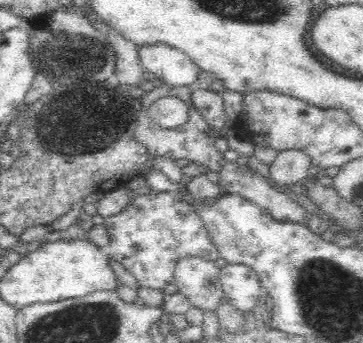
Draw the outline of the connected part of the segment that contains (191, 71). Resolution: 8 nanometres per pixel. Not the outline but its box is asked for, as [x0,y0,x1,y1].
[137,42,199,86]

